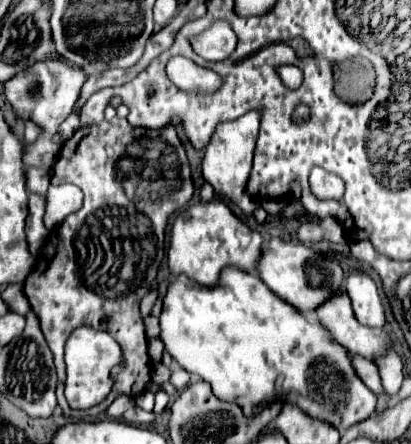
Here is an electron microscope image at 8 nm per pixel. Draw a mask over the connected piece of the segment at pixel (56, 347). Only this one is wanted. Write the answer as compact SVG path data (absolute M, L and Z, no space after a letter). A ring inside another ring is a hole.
M115 117L115 119L111 119L111 121L103 121L103 123L99 123L99 125L95 125L95 127L81 127L79 131L75 131L75 135L63 145L63 149L61 149L61 153L59 153L59 159L55 161L55 165L53 165L53 177L51 177L51 183L53 185L59 185L59 183L73 183L73 185L77 185L83 193L85 193L85 201L83 201L83 207L81 207L81 211L79 213L73 213L71 217L67 217L67 221L63 221L63 225L59 227L59 229L55 229L51 235L49 235L49 239L47 239L47 243L43 245L43 249L41 249L41 253L39 253L39 257L37 257L37 265L35 265L35 269L33 269L33 273L27 277L27 281L25 281L25 287L23 287L23 293L25 293L25 297L29 299L29 303L31 303L31 309L33 309L33 313L37 315L37 319L39 319L39 325L41 325L41 331L43 331L43 335L45 335L45 339L47 339L47 345L49 345L49 349L51 349L51 353L53 353L53 359L55 359L55 367L57 367L57 375L59 375L59 383L57 383L57 401L59 401L59 407L63 409L63 415L65 417L71 417L71 419L93 419L93 417L97 417L97 415L103 415L105 413L105 409L113 403L113 399L115 397L119 397L119 395L133 395L133 391L137 389L137 393L141 393L145 387L147 387L147 383L151 381L151 375L149 375L149 369L151 369L151 363L149 363L149 353L147 353L147 335L145 335L145 325L143 325L143 319L141 319L141 315L137 313L137 309L139 309L139 301L141 301L141 297L145 295L145 293L149 293L149 289L151 289L151 283L155 281L155 275L157 275L157 269L159 269L159 263L161 263L161 259L163 259L163 241L165 241L165 227L167 227L167 221L169 221L169 215L173 213L173 211L179 211L179 209L185 209L187 207L187 203L191 201L191 197L193 197L193 193L195 193L195 187L193 187L193 181L191 181L191 169L189 169L189 161L187 161L187 155L185 155L185 147L183 147L183 143L179 141L179 137L177 137L177 131L175 131L175 127L173 125L167 125L167 127L161 127L161 129L139 129L139 127L131 127L129 123L127 123L127 119L119 119L119 117ZM171 157L175 157L175 185L171 185L171 189L167 189L167 177L169 179L173 179L173 165L171 165ZM81 325L89 325L89 327L95 327L95 329L103 329L103 331L107 331L119 345L121 345L121 349L123 349L123 361L121 361L121 365L117 367L117 379L115 379L115 383L113 383L113 389L111 389L111 393L107 395L107 399L105 401L101 401L99 405L95 405L95 407L91 407L91 409L83 409L83 411L75 411L75 409L71 409L69 405L67 405L67 401L65 401L65 397L63 397L63 381L65 381L65 365L63 365L63 345L65 345L65 341L67 341L67 337L71 335L71 331L75 329L75 327L81 327Z

